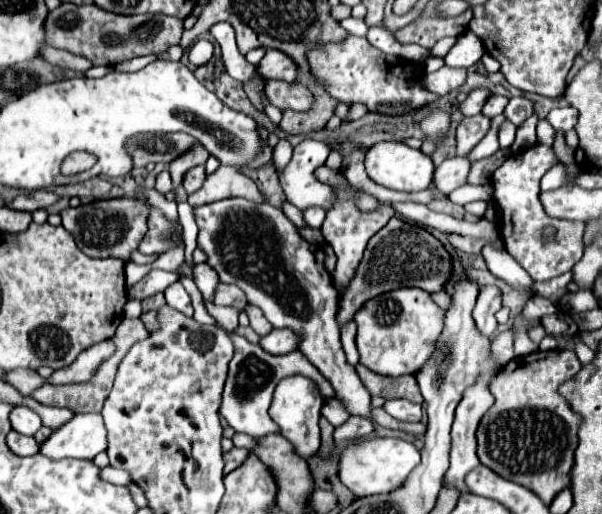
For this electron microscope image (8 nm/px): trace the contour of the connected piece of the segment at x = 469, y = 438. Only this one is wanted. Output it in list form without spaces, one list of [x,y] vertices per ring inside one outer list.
[[[493,372],[491,374],[483,374],[483,378],[479,378],[479,382],[475,382],[475,386],[467,388],[457,410],[455,410],[455,422],[453,422],[453,430],[451,430],[451,452],[449,452],[449,468],[443,476],[443,486],[447,488],[455,488],[459,494],[467,494],[469,488],[465,484],[465,474],[473,468],[477,468],[481,462],[475,454],[475,448],[477,448],[477,442],[475,442],[475,430],[477,430],[477,424],[479,424],[479,418],[485,414],[485,410],[489,410],[489,406],[493,404],[493,396],[489,394],[489,380],[493,378]]]

